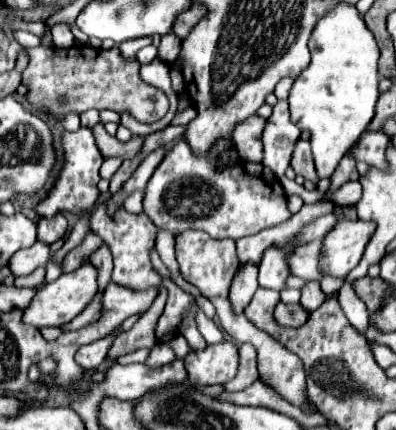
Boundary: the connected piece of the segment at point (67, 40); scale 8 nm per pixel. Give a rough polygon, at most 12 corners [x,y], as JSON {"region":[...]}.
{"region":[[59,23],[51,28],[53,46],[74,46],[71,27]]}

